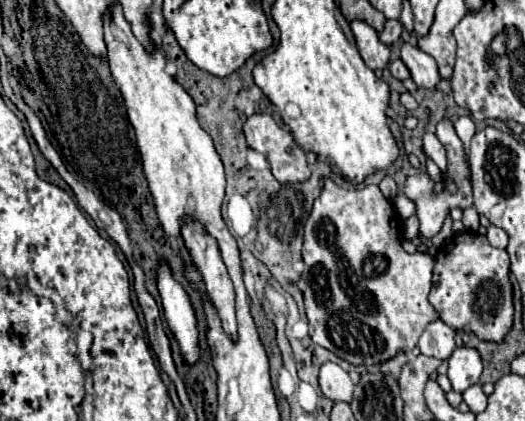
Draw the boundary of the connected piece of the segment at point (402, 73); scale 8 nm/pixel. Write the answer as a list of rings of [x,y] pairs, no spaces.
[[[401,59],[391,61],[391,63],[389,63],[389,69],[391,69],[391,75],[397,77],[397,79],[401,79],[401,81],[405,81],[405,79],[409,77],[409,69],[405,67],[405,63],[403,63]]]

